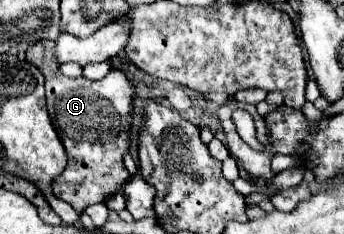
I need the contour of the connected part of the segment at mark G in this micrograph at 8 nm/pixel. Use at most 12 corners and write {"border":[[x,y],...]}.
{"border":[[54,41],[28,47],[68,153],[52,183],[76,211],[130,177],[134,85],[60,73]]}

